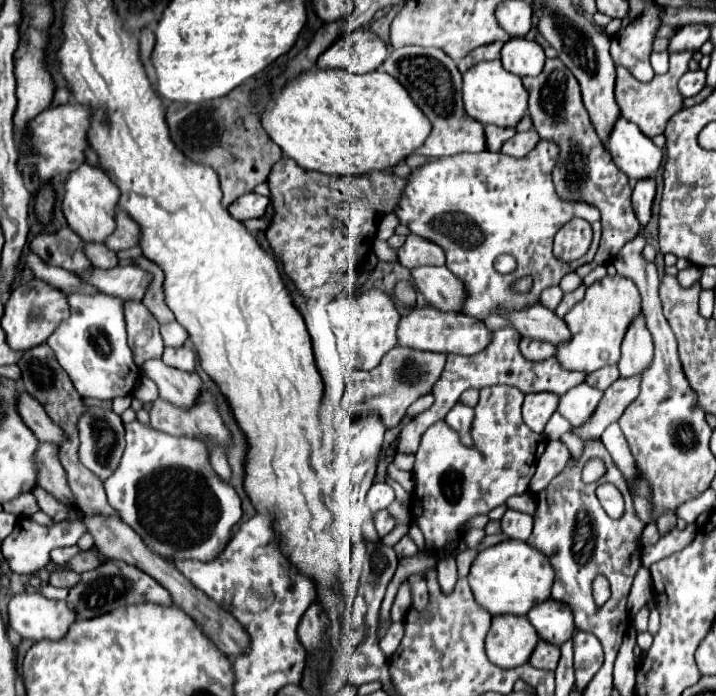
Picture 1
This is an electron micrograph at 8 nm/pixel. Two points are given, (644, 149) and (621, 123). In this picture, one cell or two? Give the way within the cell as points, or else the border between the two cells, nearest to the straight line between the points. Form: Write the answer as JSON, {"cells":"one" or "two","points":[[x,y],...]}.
{"cells":"one","points":[[633,136]]}

